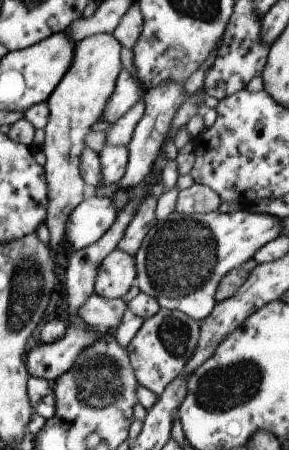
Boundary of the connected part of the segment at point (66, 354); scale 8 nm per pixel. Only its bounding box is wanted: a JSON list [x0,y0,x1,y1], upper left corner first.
[25,325,114,381]

